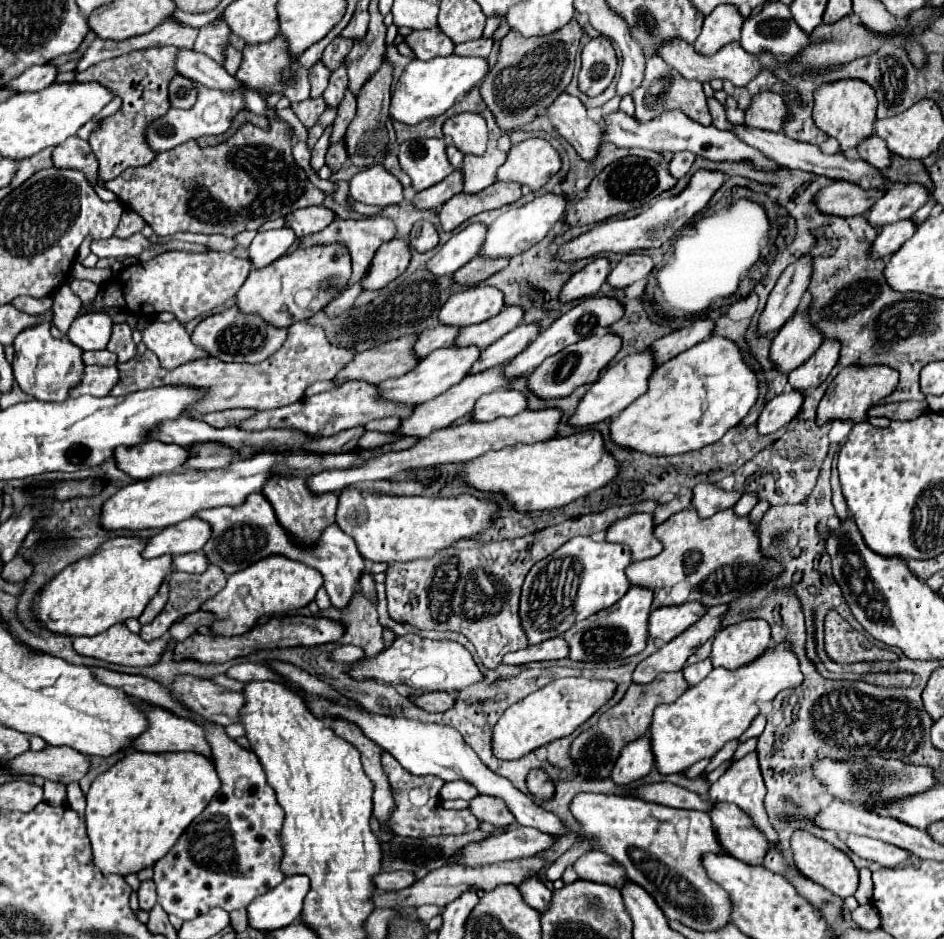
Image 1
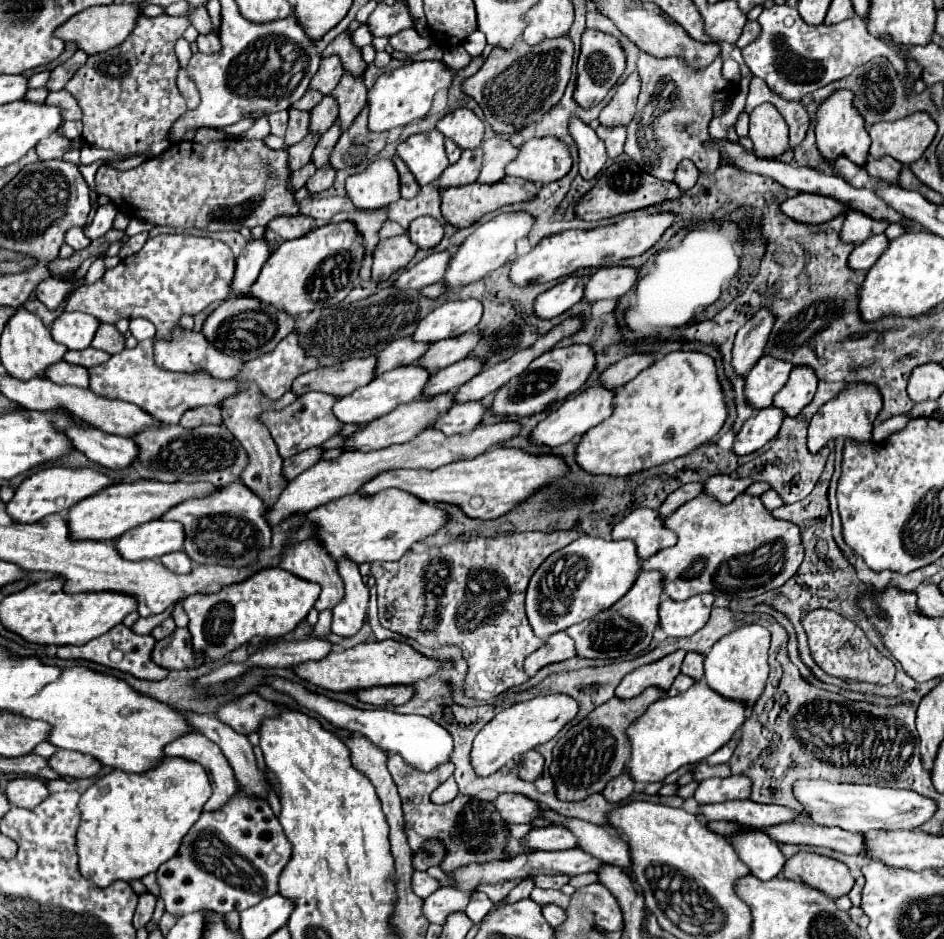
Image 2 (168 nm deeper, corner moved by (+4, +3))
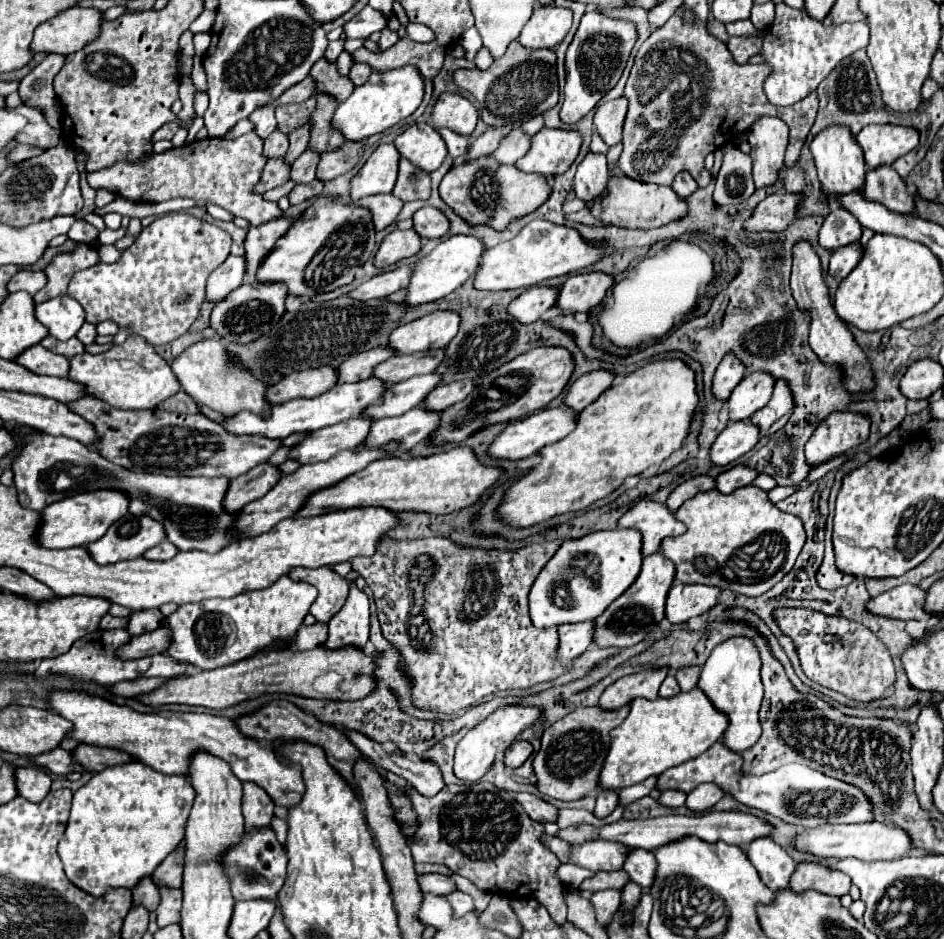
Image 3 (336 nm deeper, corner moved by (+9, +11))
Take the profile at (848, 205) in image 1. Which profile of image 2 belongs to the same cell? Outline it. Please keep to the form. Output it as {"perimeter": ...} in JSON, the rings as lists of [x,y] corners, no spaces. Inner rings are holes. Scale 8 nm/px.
{"perimeter":[[[797,194],[793,198],[787,198],[779,210],[799,222],[799,224],[823,224],[835,216],[845,214],[847,210],[837,202],[827,196],[817,196],[817,194]]]}

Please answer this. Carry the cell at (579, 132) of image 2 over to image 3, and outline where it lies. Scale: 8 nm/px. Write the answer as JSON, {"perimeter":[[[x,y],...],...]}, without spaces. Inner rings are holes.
{"perimeter":[[[588,152],[584,156],[584,160],[578,164],[576,178],[574,178],[574,192],[580,200],[590,202],[606,190],[608,178],[610,178],[610,174],[608,174],[606,156]]]}

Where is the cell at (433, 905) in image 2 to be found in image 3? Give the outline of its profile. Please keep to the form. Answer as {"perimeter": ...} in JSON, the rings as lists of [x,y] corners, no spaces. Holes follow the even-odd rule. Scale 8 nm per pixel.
{"perimeter":[[[460,890],[458,892],[450,892],[450,896],[444,896],[444,898],[448,900],[448,904],[452,906],[454,916],[458,916],[458,918],[462,918],[466,912],[470,912],[474,908],[472,898],[468,894],[460,892]]]}

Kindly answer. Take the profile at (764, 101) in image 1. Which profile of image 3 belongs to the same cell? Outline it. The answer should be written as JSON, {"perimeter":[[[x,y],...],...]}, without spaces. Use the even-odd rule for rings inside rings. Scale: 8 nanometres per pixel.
{"perimeter":[[[760,116],[752,128],[748,130],[748,142],[752,146],[752,162],[754,162],[754,184],[756,188],[764,188],[774,184],[774,180],[778,178],[778,172],[784,168],[784,150],[788,144],[788,128],[782,120],[772,118],[772,116]]]}

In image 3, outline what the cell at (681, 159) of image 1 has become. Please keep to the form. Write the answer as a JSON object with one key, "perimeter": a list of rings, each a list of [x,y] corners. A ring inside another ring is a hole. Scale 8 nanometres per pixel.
{"perimeter":[[[680,172],[680,176],[674,178],[672,188],[674,188],[674,192],[676,192],[680,198],[686,198],[686,196],[690,196],[690,194],[698,188],[698,184],[696,184],[696,180],[690,176],[690,172]]]}

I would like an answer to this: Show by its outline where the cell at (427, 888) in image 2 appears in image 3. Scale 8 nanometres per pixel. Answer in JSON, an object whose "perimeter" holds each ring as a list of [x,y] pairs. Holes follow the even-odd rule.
{"perimeter":[[[420,874],[418,884],[420,884],[422,892],[430,892],[430,894],[436,894],[436,896],[442,896],[442,894],[456,890],[452,878],[442,876],[442,874]]]}

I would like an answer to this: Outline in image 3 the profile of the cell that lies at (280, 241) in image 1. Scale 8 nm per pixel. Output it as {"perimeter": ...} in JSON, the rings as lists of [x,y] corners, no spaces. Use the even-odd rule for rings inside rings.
{"perimeter":[[[230,254],[222,266],[218,266],[206,286],[206,300],[210,302],[220,302],[224,300],[232,290],[242,286],[246,276],[246,262],[244,256],[234,256]]]}

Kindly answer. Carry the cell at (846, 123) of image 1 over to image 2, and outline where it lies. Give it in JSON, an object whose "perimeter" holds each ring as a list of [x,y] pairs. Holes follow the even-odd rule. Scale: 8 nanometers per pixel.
{"perimeter":[[[835,92],[833,96],[829,96],[819,112],[817,112],[817,126],[815,126],[815,134],[817,134],[817,150],[821,152],[821,156],[827,162],[835,162],[839,156],[847,156],[849,160],[853,160],[859,166],[867,164],[867,156],[869,156],[869,134],[865,130],[865,122],[863,118],[855,112],[853,106],[853,96],[851,92]]]}

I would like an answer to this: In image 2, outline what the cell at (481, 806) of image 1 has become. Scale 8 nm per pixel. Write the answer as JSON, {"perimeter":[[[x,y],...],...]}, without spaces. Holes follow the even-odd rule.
{"perimeter":[[[499,794],[493,802],[501,816],[511,824],[529,824],[541,814],[541,806],[523,794]]]}

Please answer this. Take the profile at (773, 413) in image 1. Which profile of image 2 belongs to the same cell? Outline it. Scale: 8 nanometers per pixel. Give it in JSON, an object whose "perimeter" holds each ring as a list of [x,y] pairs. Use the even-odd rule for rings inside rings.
{"perimeter":[[[775,406],[759,410],[757,416],[755,418],[751,416],[743,424],[743,428],[737,432],[737,438],[733,442],[733,452],[737,456],[745,456],[745,454],[751,454],[751,452],[763,448],[769,440],[773,440],[777,436],[783,418],[785,416]]]}

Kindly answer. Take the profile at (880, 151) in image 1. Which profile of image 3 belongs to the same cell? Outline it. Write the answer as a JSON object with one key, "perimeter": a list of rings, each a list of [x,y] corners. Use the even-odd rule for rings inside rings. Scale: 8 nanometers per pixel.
{"perimeter":[[[882,164],[866,172],[864,194],[868,200],[880,202],[892,212],[914,212],[914,196],[908,192],[908,186],[898,176],[898,172],[888,164]]]}

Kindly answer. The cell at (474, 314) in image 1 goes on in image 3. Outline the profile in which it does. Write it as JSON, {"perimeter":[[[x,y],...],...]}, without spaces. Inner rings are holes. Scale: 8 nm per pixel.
{"perimeter":[[[436,310],[432,314],[426,314],[422,318],[398,326],[390,334],[388,344],[396,350],[396,354],[442,348],[458,334],[458,328],[460,328],[458,312]]]}

